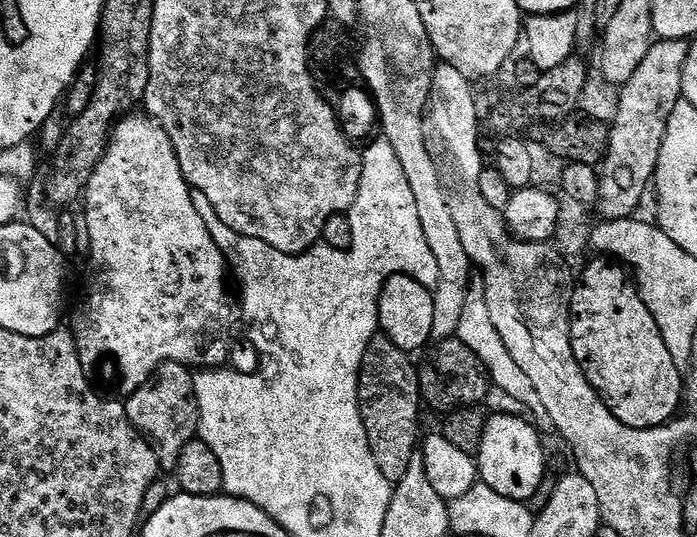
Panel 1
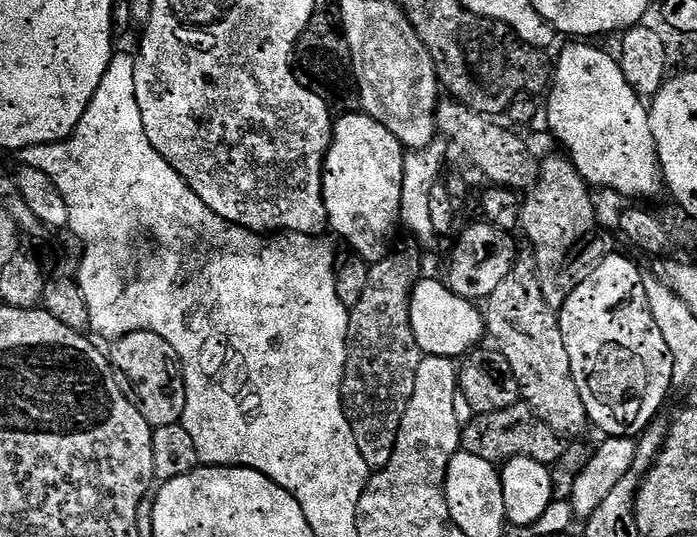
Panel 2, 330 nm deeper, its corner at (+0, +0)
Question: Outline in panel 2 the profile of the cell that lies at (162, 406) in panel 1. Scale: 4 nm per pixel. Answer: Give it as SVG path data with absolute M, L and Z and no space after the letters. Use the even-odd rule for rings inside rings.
M127 332L111 348L110 363L114 378L138 414L146 418L153 430L181 423L186 410L186 382L184 368L180 365L174 346L153 332Z

